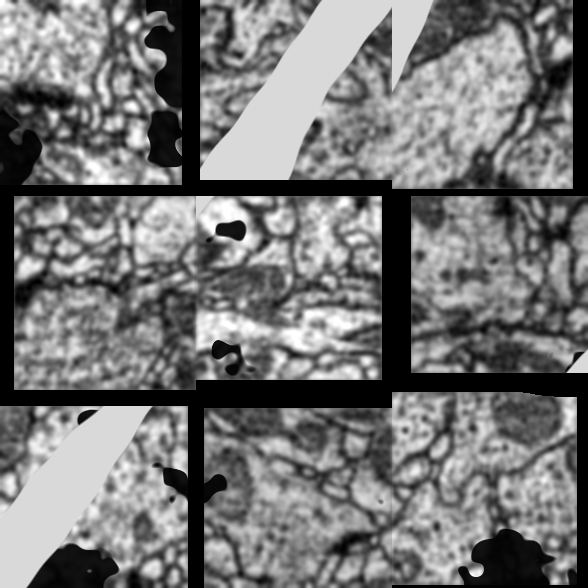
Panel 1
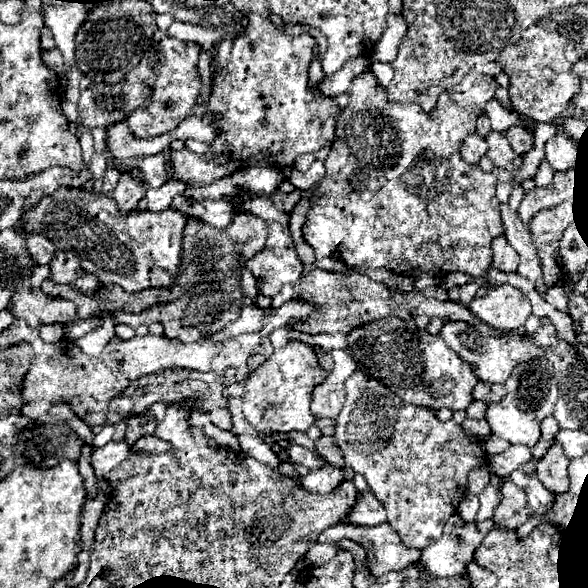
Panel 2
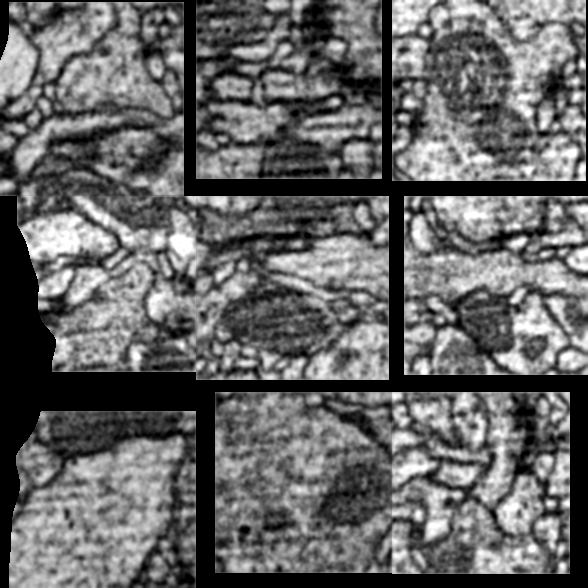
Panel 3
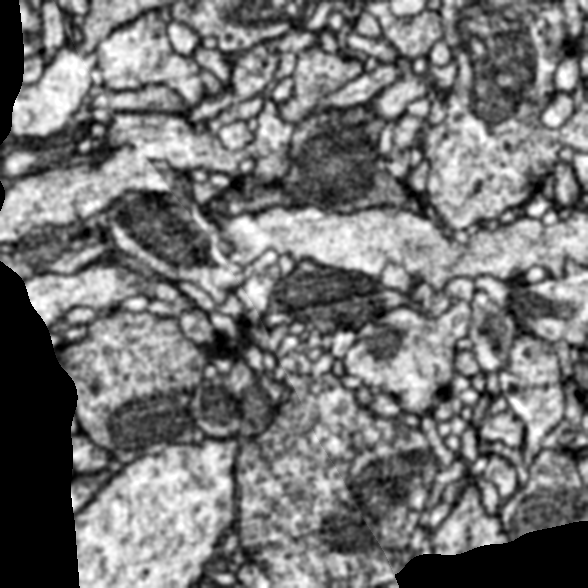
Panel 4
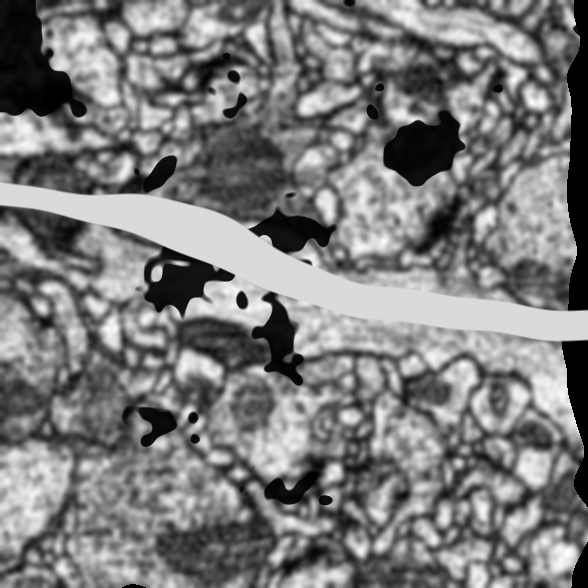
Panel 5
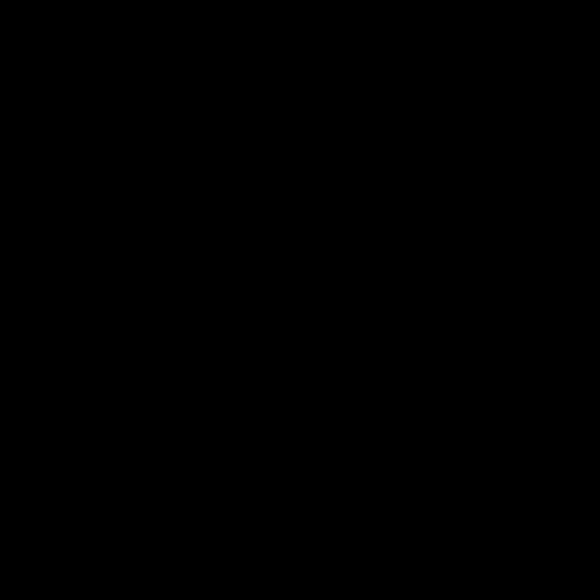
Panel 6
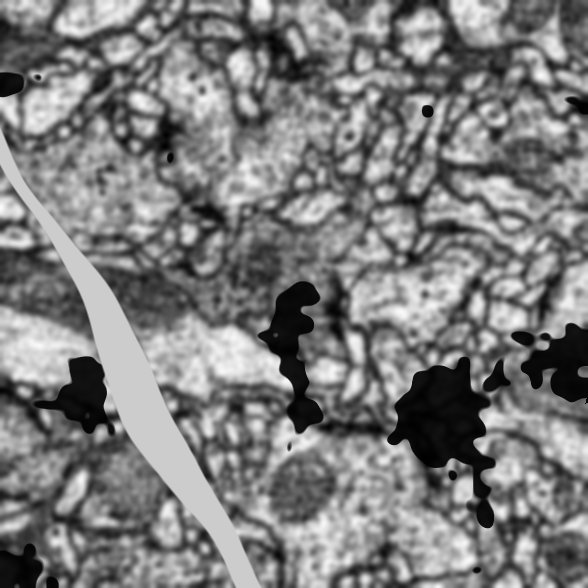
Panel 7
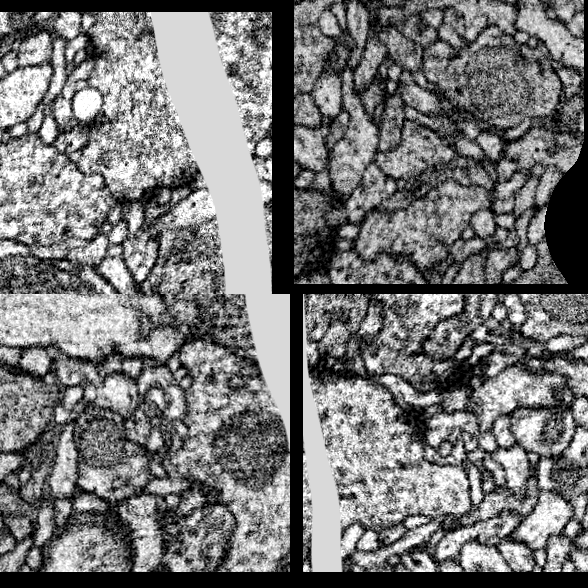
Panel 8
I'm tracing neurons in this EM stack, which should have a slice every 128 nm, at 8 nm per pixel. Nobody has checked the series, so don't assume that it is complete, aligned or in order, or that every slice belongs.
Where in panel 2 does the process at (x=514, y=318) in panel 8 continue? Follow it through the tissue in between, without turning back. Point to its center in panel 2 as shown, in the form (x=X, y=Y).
(x=505, y=307)

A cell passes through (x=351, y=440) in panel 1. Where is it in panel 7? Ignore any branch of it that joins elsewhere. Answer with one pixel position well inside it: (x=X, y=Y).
(x=522, y=511)

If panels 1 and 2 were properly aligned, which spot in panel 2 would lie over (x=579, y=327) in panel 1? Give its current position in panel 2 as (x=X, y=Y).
(x=139, y=191)

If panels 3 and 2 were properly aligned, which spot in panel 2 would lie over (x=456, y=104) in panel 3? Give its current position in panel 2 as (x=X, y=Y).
(x=358, y=174)

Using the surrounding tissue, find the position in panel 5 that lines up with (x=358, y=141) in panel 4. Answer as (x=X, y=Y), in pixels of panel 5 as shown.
(x=267, y=154)

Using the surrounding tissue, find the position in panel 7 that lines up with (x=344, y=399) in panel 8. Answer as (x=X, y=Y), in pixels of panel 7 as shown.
(x=374, y=456)

